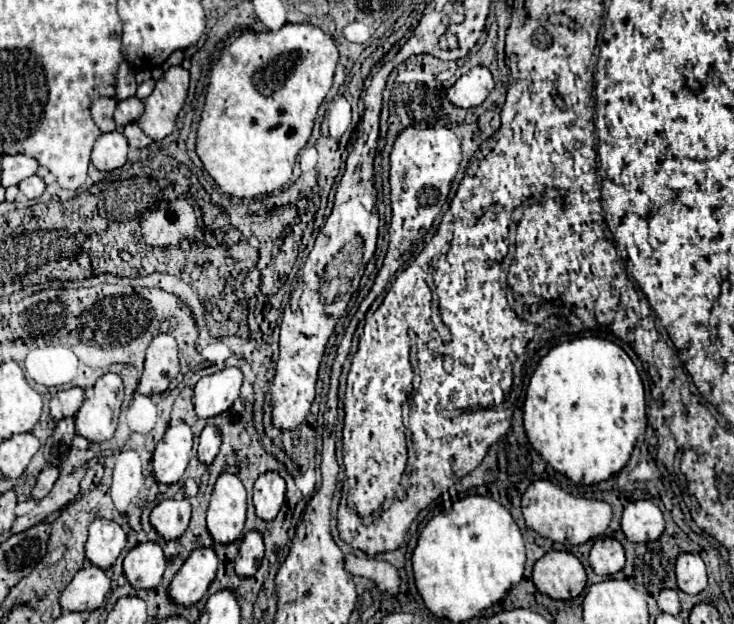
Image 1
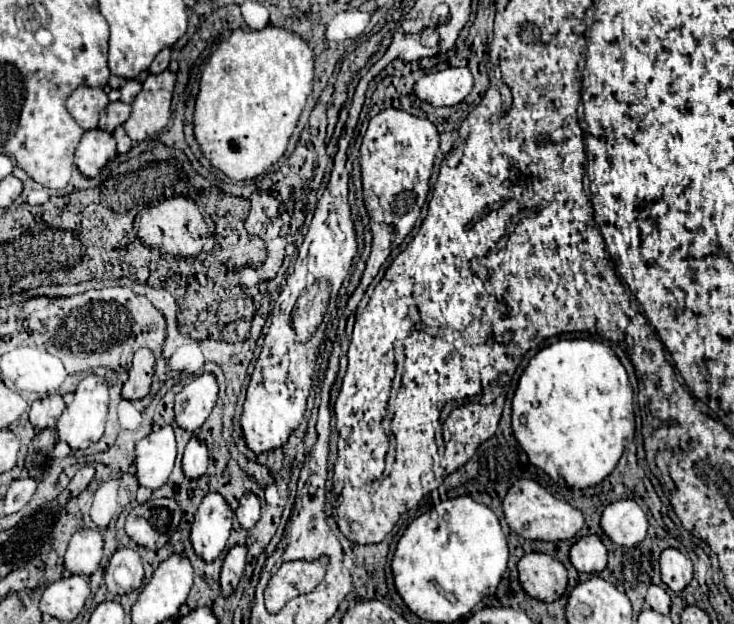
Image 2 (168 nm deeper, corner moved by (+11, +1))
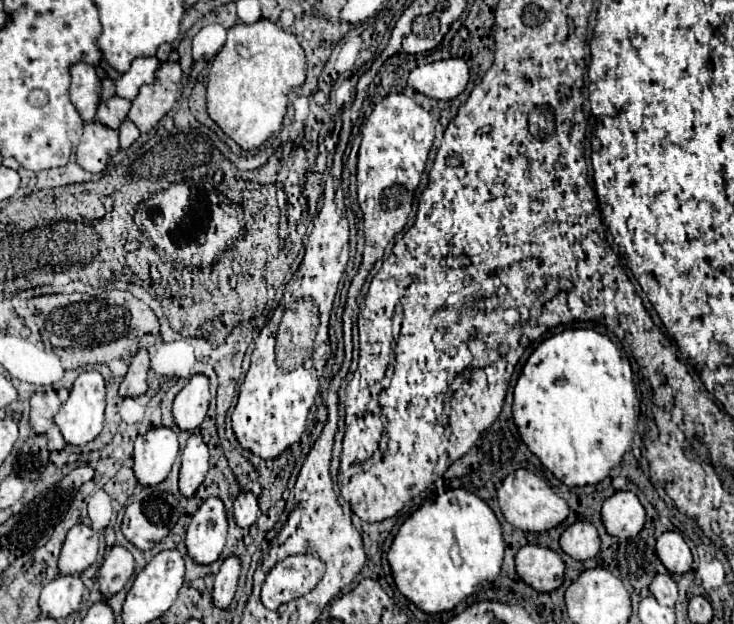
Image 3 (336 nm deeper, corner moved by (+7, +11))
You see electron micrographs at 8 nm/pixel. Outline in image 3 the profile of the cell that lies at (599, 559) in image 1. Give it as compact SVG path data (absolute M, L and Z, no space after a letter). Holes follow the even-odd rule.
M579 520L561 534L559 546L565 554L569 554L575 560L589 560L599 552L601 540L595 526L589 520Z

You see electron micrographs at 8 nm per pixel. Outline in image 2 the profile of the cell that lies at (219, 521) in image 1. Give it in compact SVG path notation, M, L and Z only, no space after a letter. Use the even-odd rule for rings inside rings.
M209 492L201 506L195 512L195 520L191 524L191 542L203 560L215 560L229 538L231 532L233 510L217 492Z

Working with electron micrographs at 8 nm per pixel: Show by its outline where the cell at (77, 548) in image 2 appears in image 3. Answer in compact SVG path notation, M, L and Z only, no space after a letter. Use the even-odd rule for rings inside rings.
M77 524L67 532L59 554L59 574L81 574L97 558L99 538L91 526Z

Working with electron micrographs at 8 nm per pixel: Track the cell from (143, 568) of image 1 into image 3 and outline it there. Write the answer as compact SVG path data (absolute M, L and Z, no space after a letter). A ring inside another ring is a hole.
M113 546L97 572L99 592L105 598L117 594L125 586L125 582L131 578L133 570L135 570L135 560L131 552L123 546Z

